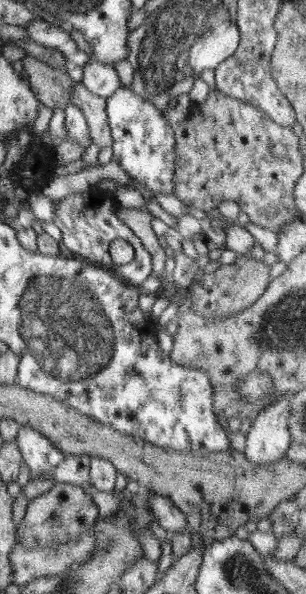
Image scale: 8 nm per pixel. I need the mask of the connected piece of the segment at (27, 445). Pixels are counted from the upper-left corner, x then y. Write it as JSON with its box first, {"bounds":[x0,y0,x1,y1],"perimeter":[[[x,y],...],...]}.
{"bounds":[16,426,65,479],"perimeter":[[[29,426],[20,427],[16,443],[23,460],[28,464],[33,479],[44,478],[65,457],[55,443]]]}

